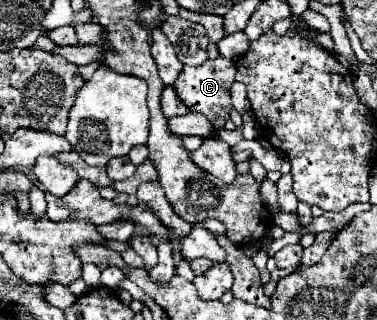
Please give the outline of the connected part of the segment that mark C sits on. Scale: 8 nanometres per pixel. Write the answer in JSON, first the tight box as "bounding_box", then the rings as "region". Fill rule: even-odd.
{"bounding_box":[174,58,236,128],"region":[[[216,58],[216,60],[206,60],[202,66],[184,66],[182,72],[178,74],[174,82],[174,90],[180,96],[180,100],[192,110],[204,114],[216,128],[224,128],[230,110],[232,110],[232,98],[230,98],[230,86],[234,84],[236,76],[236,66],[232,60],[226,58]]]}

